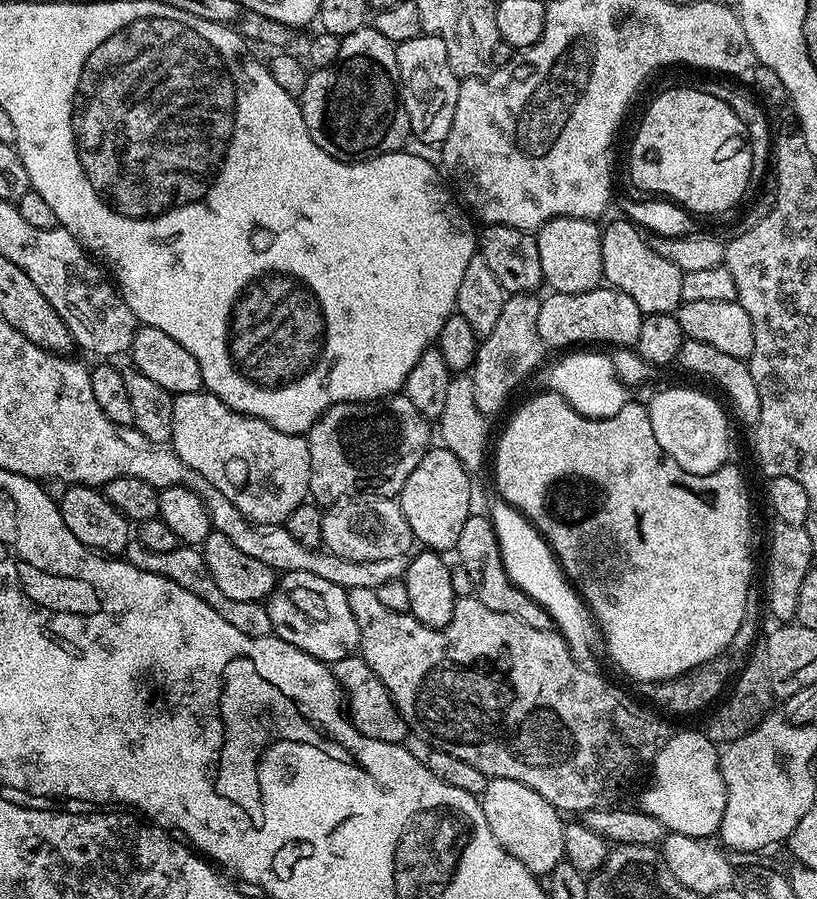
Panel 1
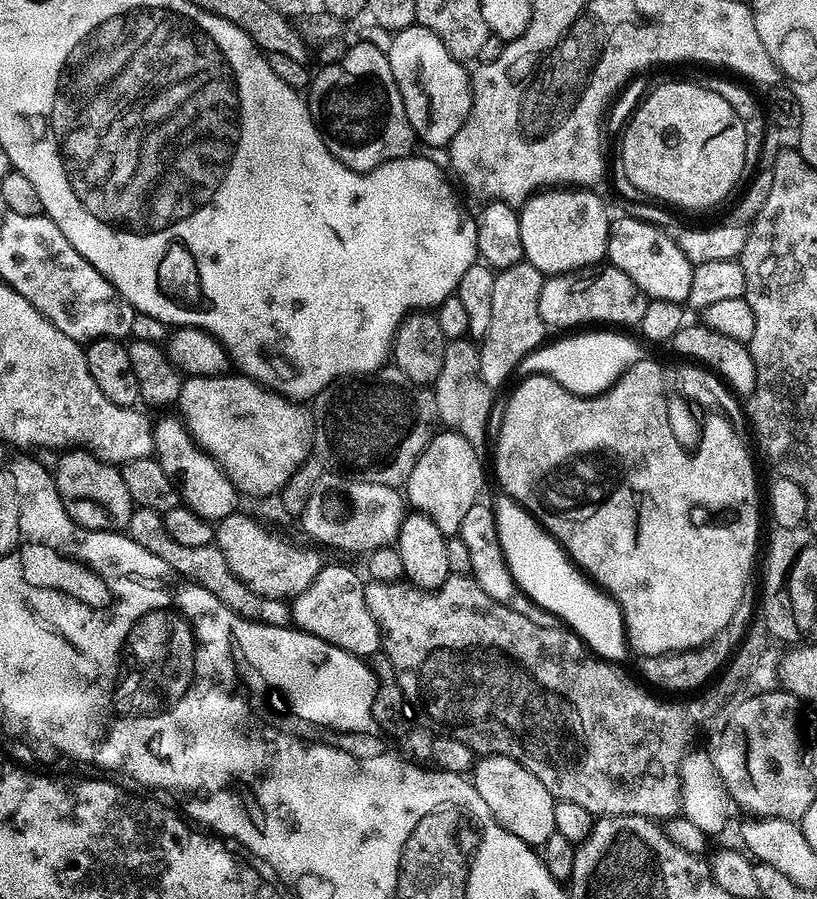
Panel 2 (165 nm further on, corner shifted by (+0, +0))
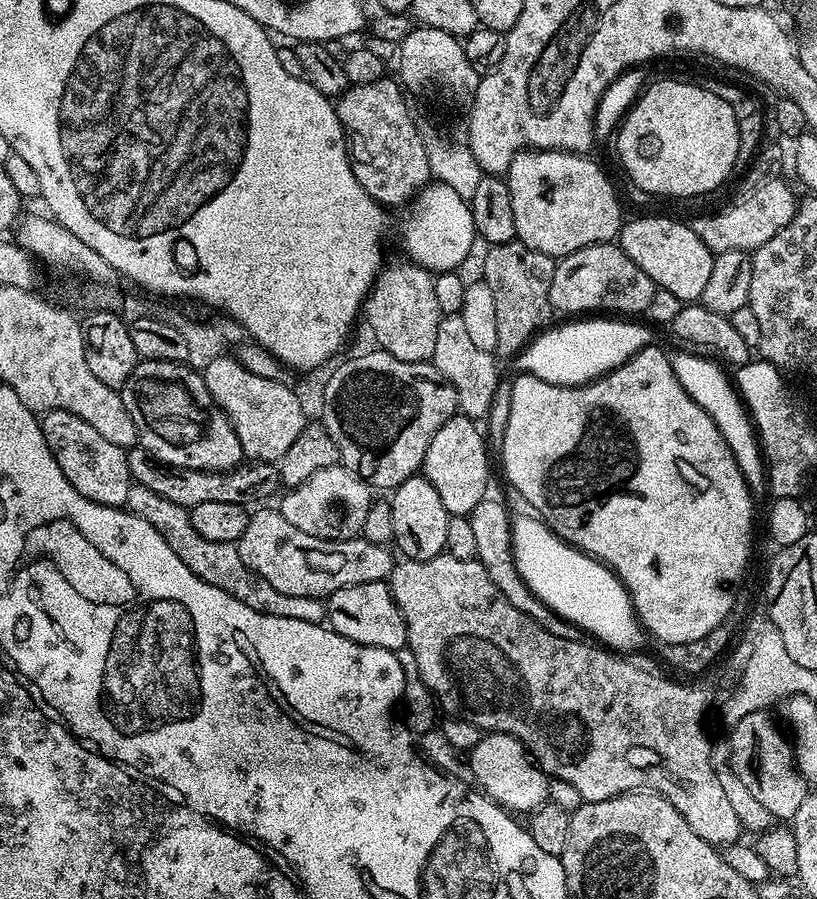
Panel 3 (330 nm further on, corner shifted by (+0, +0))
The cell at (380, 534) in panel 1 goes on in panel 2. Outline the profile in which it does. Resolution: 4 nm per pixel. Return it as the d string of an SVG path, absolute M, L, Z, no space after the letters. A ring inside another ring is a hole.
M326 474L310 493L306 510L300 513L298 523L317 545L341 548L344 552L367 554L395 545L406 515L406 504L396 488L365 480L353 480L339 474Z

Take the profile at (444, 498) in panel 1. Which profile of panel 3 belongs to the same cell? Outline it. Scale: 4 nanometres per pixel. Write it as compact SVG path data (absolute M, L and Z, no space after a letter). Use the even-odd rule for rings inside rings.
M457 414L444 423L442 430L438 430L434 438L430 438L422 475L430 482L430 486L434 486L434 490L438 490L438 498L442 498L442 506L446 506L449 516L468 517L474 510L474 506L478 506L478 502L482 502L489 495L488 448L484 445L484 436L480 433L480 427L477 421L463 414Z

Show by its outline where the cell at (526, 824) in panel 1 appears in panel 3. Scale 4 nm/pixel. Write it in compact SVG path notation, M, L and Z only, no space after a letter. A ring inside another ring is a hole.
M489 732L481 735L478 746L474 746L472 751L467 753L466 768L472 774L475 787L493 804L499 804L509 813L531 814L543 804L549 803L549 777L544 775L536 761L529 756L524 744L510 734Z

